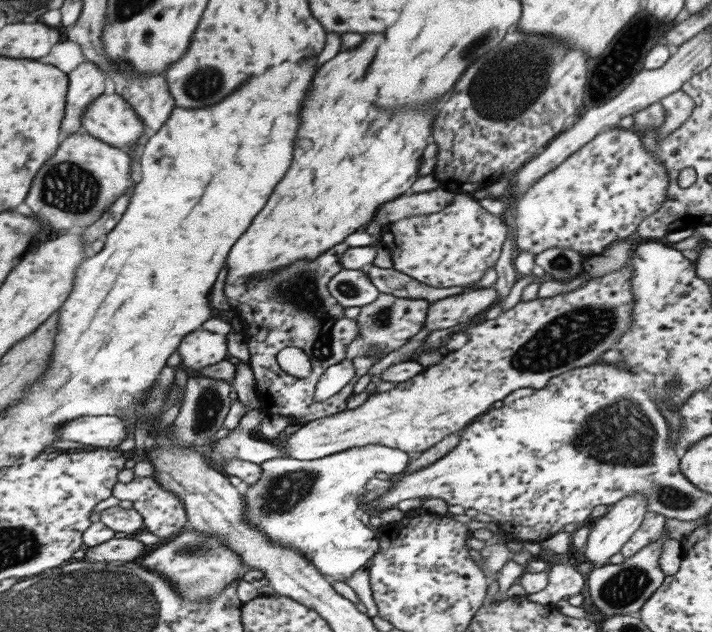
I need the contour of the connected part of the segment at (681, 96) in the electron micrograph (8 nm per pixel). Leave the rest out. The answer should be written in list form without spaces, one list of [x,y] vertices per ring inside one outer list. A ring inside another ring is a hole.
[[[681,89],[668,94],[658,102],[665,111],[665,120],[663,124],[658,127],[658,134],[656,139],[665,138],[669,132],[679,128],[679,125],[689,117],[694,107],[693,99],[687,96],[687,93]]]

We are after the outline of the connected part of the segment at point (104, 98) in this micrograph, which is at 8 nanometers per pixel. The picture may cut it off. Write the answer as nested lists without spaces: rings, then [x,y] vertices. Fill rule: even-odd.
[[[101,93],[81,114],[83,132],[113,148],[135,146],[144,127],[136,112],[117,93]]]

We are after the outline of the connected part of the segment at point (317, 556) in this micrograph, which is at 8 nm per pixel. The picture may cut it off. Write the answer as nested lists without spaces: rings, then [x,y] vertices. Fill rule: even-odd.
[[[377,444],[347,448],[343,452],[335,452],[313,460],[300,460],[291,457],[270,458],[260,464],[261,476],[255,484],[242,486],[245,514],[248,524],[255,525],[263,531],[273,543],[283,547],[291,547],[303,553],[318,573],[331,582],[345,582],[353,571],[361,566],[377,552],[379,543],[375,531],[361,524],[357,514],[361,508],[357,496],[364,494],[364,484],[375,472],[397,474],[405,471],[409,458],[407,453],[395,448],[387,448]]]

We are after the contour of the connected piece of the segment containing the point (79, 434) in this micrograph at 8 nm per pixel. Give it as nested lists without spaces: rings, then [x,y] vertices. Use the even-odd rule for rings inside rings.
[[[83,416],[67,420],[59,430],[57,438],[70,440],[74,446],[89,445],[116,448],[127,436],[123,419],[116,416]]]

